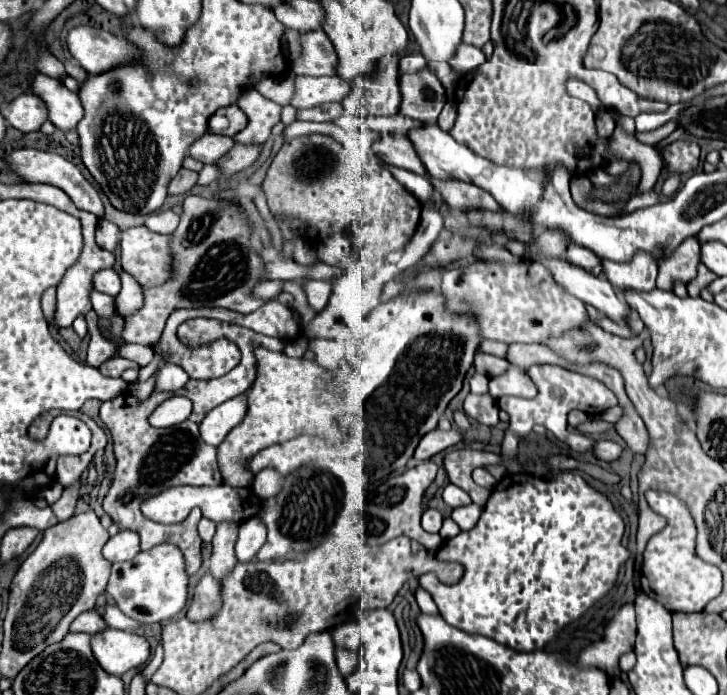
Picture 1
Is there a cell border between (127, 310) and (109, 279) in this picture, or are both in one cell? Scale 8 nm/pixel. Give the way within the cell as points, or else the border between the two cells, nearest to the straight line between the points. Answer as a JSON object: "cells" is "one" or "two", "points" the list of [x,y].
{"cells":"two","points":[[115,297],[117,296],[117,294],[119,294],[122,288],[120,273]]}

